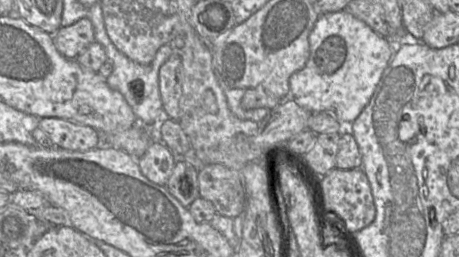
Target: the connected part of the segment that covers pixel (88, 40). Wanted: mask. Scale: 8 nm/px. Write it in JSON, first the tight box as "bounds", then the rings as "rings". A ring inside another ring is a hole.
{"bounds":[53,17,95,59],"rings":[[[84,17],[74,24],[60,27],[53,36],[55,47],[66,59],[76,59],[80,53],[95,41],[92,22]]]}

